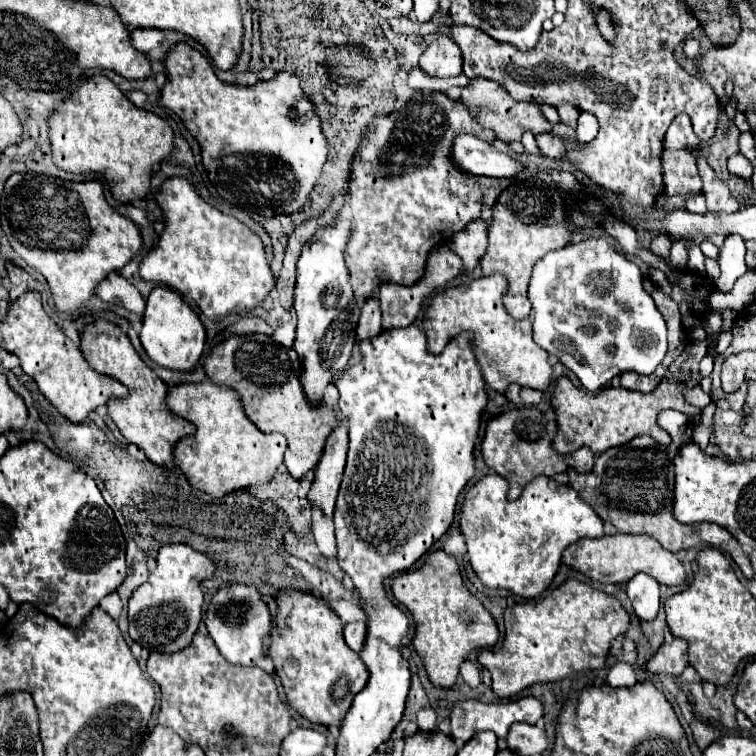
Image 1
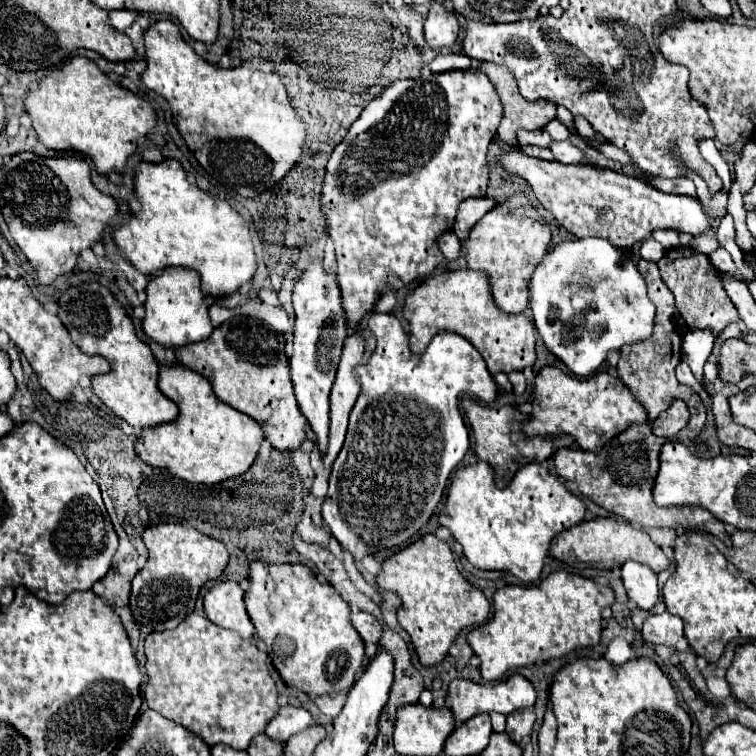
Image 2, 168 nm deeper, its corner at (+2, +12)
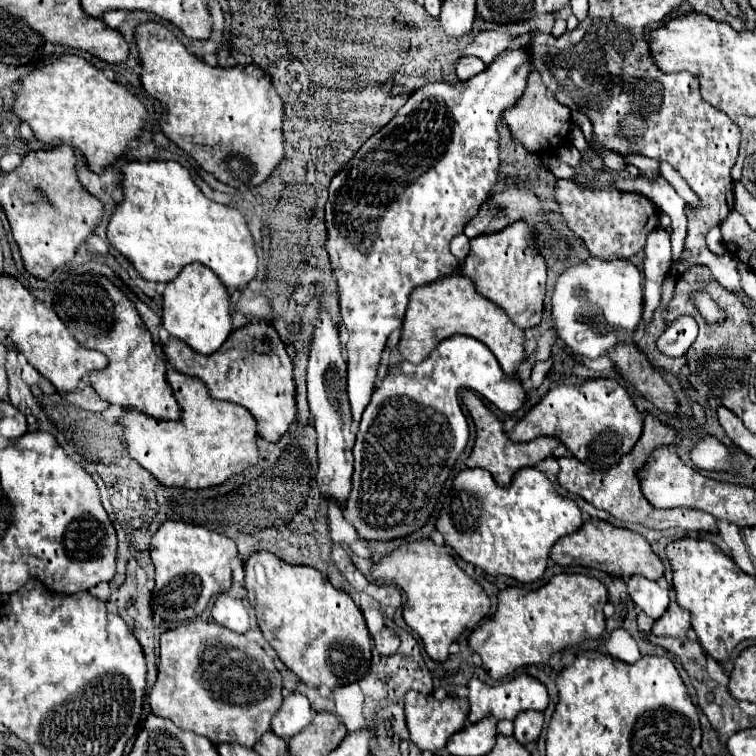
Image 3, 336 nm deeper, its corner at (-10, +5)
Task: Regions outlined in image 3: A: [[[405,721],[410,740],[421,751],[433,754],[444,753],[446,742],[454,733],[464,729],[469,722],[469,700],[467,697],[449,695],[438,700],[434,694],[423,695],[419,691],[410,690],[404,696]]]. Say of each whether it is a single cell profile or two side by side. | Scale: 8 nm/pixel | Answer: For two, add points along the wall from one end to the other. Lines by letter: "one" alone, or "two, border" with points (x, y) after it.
A: one

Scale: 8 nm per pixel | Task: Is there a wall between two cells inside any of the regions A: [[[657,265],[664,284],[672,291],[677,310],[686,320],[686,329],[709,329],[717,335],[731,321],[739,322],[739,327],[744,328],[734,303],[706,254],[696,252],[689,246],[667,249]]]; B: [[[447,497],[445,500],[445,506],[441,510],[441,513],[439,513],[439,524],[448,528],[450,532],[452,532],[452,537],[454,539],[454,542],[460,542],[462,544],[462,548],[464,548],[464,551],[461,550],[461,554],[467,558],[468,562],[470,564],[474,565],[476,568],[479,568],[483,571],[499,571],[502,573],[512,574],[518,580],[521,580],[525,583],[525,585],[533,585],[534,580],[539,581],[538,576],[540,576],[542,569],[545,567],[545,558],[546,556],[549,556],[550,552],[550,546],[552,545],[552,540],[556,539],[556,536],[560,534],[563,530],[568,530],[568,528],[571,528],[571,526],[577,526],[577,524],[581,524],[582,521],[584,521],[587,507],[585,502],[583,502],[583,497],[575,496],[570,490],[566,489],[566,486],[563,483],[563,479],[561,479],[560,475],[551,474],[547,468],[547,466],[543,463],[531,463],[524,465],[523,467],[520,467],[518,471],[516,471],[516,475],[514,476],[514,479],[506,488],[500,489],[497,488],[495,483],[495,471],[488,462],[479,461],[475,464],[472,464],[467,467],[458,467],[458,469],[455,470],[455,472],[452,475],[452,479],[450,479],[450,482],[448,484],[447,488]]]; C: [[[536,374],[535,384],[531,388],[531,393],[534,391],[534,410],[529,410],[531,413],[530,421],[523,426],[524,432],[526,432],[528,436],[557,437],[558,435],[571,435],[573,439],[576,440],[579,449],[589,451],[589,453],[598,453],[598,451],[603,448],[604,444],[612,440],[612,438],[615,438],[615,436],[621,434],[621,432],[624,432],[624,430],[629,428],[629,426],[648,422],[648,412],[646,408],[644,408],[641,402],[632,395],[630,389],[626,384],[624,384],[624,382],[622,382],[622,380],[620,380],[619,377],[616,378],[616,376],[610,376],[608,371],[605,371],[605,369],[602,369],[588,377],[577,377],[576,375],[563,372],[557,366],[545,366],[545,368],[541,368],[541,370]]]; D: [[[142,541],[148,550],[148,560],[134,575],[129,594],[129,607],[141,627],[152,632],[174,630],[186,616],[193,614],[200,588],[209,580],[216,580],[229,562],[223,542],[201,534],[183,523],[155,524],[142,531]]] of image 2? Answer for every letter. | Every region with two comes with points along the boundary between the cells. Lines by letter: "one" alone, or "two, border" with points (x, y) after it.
A: one
B: one
C: one
D: one

